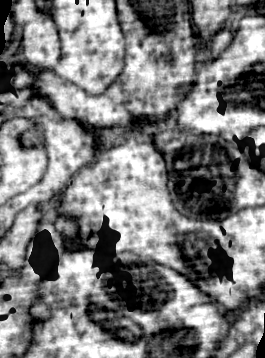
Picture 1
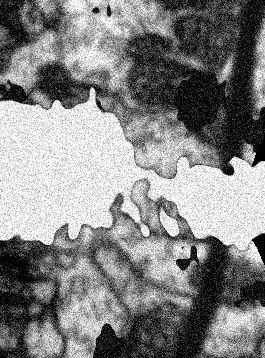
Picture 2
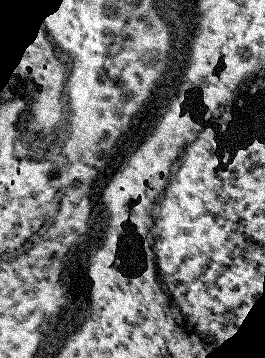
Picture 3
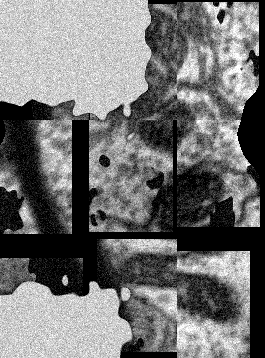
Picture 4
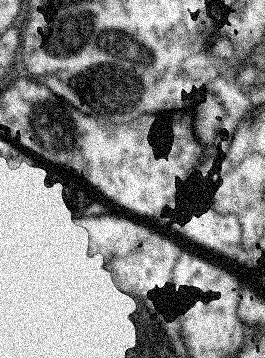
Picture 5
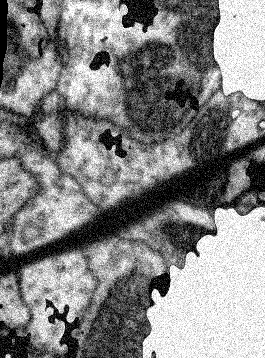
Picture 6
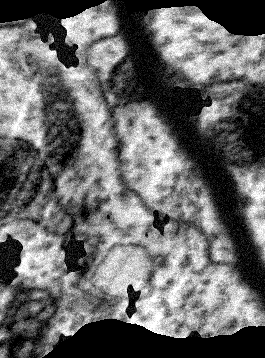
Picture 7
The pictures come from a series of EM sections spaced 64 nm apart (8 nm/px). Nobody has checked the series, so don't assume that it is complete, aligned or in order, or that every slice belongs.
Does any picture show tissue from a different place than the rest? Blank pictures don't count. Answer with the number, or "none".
3

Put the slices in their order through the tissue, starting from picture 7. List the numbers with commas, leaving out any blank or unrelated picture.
7, 4, 2, 6, 5, 1

